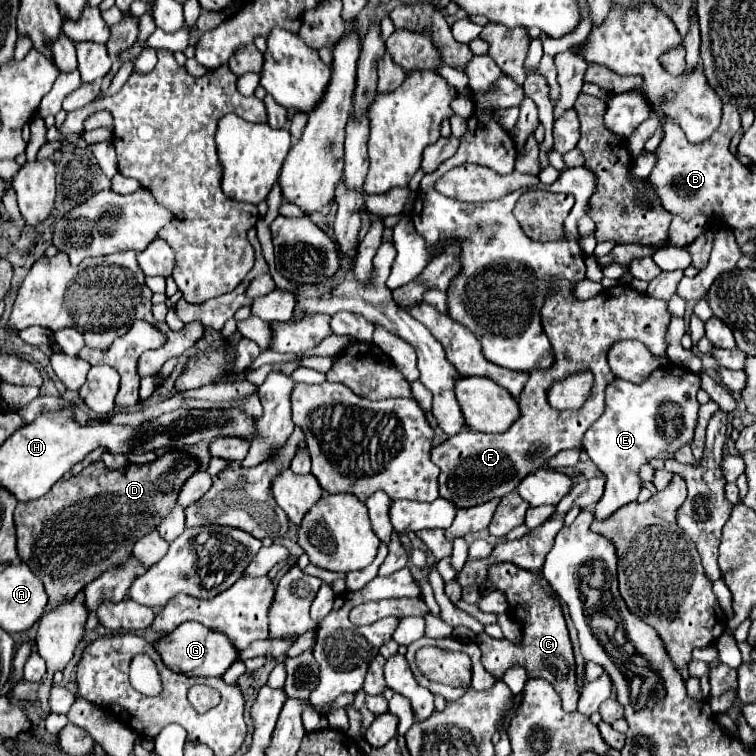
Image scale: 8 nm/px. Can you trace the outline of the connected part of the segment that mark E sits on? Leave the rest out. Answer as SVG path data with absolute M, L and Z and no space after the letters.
M667 364L657 370L653 370L645 382L633 384L615 378L605 388L605 412L601 418L585 432L583 438L583 450L589 454L589 458L595 462L595 466L605 474L605 494L595 506L595 518L607 520L611 514L615 514L621 506L637 500L641 480L637 476L637 470L649 460L649 458L671 458L675 450L679 450L685 442L693 438L695 422L697 422L697 410L699 402L695 398L699 390L699 376L689 372L683 366Z

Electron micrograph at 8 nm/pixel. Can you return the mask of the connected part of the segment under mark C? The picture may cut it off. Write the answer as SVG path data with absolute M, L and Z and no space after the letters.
M501 562L493 568L489 568L489 580L497 584L497 588L505 594L509 604L509 618L513 618L521 628L521 642L511 642L507 638L491 638L487 634L477 636L477 644L483 652L483 666L497 678L503 678L503 674L513 666L521 664L527 670L529 678L543 678L553 684L553 688L559 692L563 700L563 708L567 712L573 712L577 708L579 698L579 686L575 676L575 658L573 648L569 640L569 632L565 626L565 618L561 612L561 604L557 598L553 598L551 586L541 578L539 572L529 572L519 566L513 566L509 562Z

